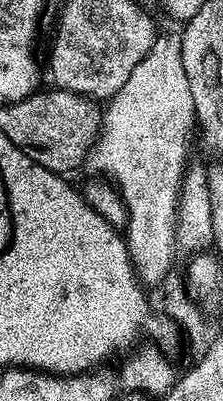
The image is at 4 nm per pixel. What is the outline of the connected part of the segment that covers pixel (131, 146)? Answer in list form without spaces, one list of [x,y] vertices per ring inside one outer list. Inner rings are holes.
[[[170,34],[164,35],[163,38],[162,35],[155,37],[148,56],[144,56],[144,60],[140,60],[140,64],[136,64],[136,68],[132,68],[132,76],[128,76],[124,88],[120,88],[120,92],[116,92],[113,98],[109,99],[102,116],[102,130],[98,133],[98,138],[94,141],[93,148],[90,149],[88,159],[89,169],[94,169],[98,173],[95,175],[109,180],[126,206],[126,227],[124,230],[126,245],[130,248],[130,258],[134,262],[134,271],[138,274],[138,280],[147,288],[160,285],[169,276],[170,268],[174,264],[174,252],[176,250],[179,251],[180,248],[178,243],[178,201],[182,192],[182,180],[186,175],[188,167],[186,153],[190,150],[190,129],[193,131],[195,126],[196,119],[194,117],[194,105],[192,104],[192,88],[188,88],[188,75],[184,72],[182,39],[175,35],[173,38]]]

